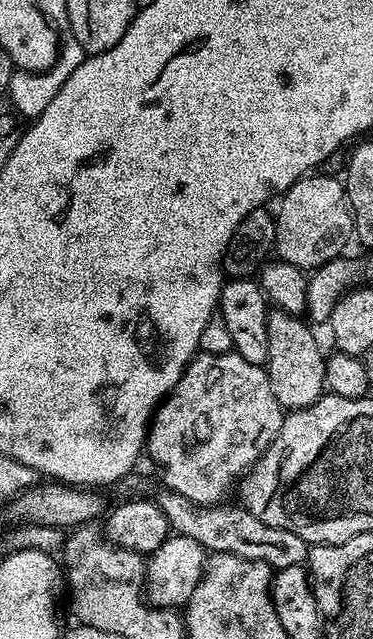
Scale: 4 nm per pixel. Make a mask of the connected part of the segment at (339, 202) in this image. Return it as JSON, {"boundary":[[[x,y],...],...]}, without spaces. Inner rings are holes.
{"boundary":[[[315,172],[295,182],[278,199],[275,220],[274,253],[280,259],[304,272],[312,272],[344,253],[347,241],[353,238],[351,206],[347,203],[347,187],[342,181]]]}

